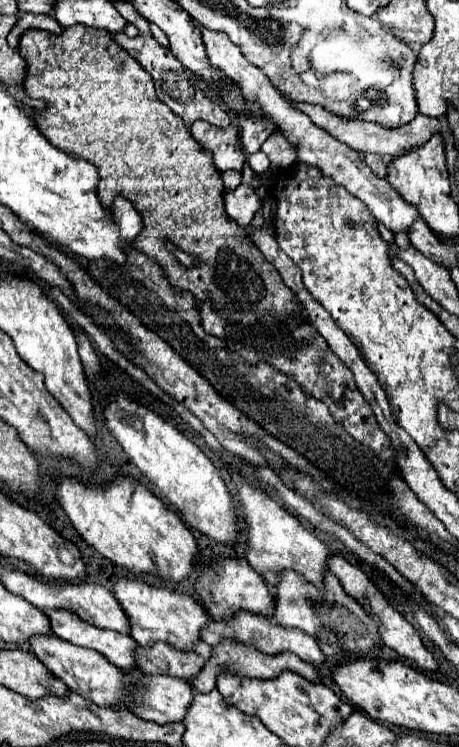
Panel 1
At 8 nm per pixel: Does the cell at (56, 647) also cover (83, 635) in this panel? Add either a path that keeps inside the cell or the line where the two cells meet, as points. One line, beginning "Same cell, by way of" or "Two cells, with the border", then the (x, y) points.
Two cells, with the border (53, 633), (58, 638), (67, 640), (76, 646), (83, 646), (84, 648), (91, 648), (96, 652), (100, 652), (108, 662), (122, 669)

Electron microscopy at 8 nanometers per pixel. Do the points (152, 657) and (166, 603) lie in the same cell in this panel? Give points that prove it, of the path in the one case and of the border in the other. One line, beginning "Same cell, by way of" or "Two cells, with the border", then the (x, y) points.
Two cells, with the border (139, 645), (141, 647), (151, 647), (153, 643), (161, 642), (166, 643), (169, 647), (173, 647), (174, 650), (193, 651), (194, 644), (201, 639)

